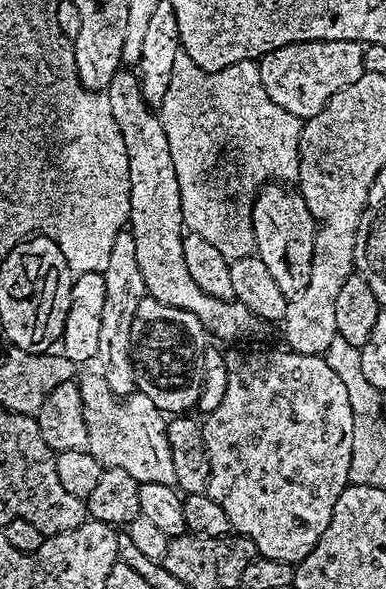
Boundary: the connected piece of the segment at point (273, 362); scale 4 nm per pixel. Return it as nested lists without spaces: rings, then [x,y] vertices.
[[[231,348],[223,354],[225,360],[225,368],[227,369],[227,383],[225,384],[225,396],[221,399],[221,404],[217,404],[217,408],[213,408],[211,414],[206,415],[202,419],[201,425],[203,435],[205,436],[205,448],[209,452],[209,484],[207,485],[206,494],[213,500],[217,500],[217,505],[224,510],[225,516],[229,516],[229,524],[232,531],[239,534],[243,538],[253,540],[258,557],[268,558],[269,560],[281,560],[282,562],[290,562],[297,564],[301,560],[305,560],[305,556],[309,556],[309,552],[313,552],[313,548],[317,544],[317,540],[321,540],[321,532],[325,532],[325,528],[329,528],[329,520],[333,520],[333,504],[337,504],[337,496],[341,496],[341,492],[349,484],[349,460],[353,456],[353,410],[349,404],[349,392],[345,392],[345,384],[341,384],[341,376],[337,376],[337,372],[333,372],[333,368],[329,368],[326,357],[318,354],[299,354],[293,349],[282,348],[283,350],[239,350],[243,348]]]

